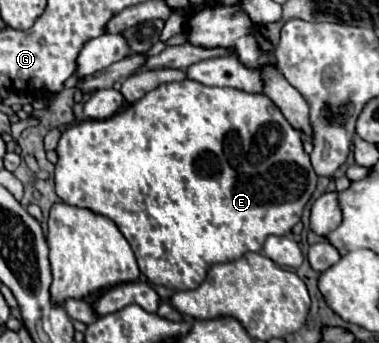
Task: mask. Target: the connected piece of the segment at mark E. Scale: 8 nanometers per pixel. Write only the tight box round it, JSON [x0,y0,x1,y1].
[56,79,318,291]

